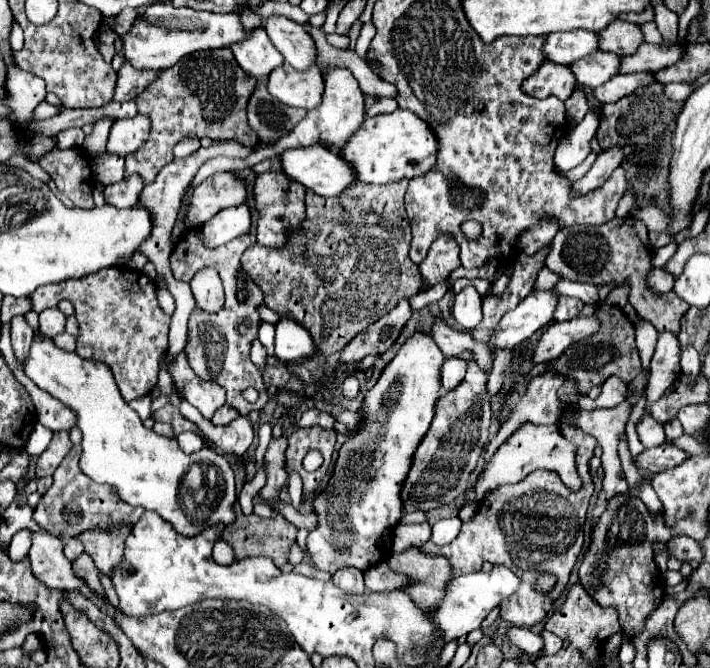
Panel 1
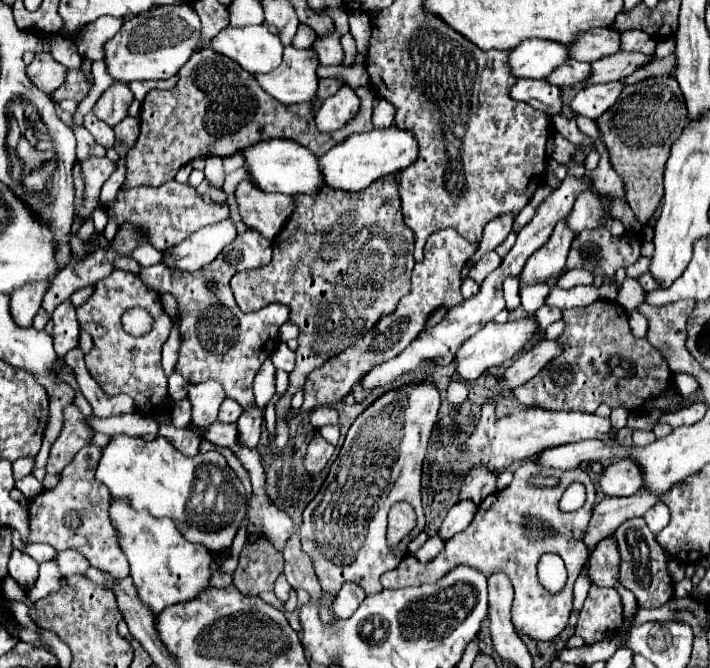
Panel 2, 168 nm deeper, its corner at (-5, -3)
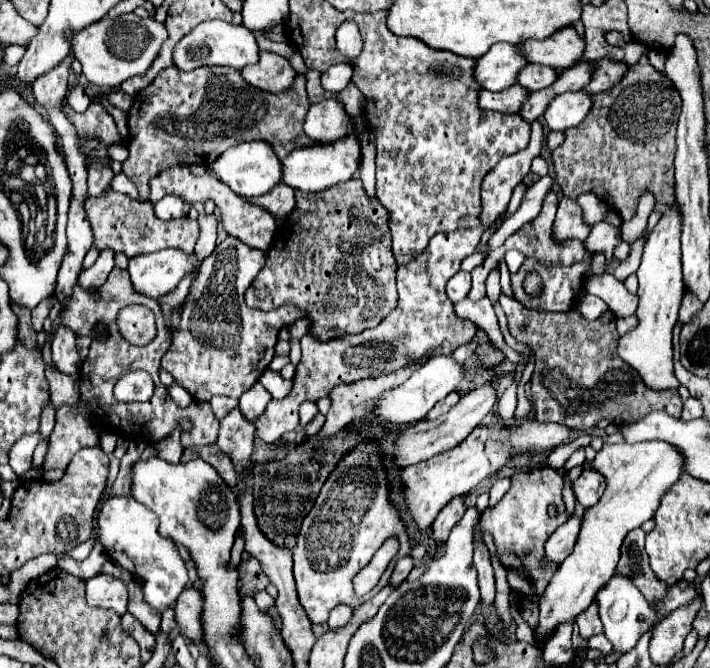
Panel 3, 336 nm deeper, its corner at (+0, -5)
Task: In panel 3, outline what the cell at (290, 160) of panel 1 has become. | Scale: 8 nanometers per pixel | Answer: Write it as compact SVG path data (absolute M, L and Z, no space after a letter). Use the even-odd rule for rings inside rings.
M237 144L235 148L225 150L211 166L209 170L215 174L217 180L227 184L237 196L251 200L255 196L263 196L263 192L269 192L275 184L279 184L279 158L275 156L273 148L267 148L267 144Z

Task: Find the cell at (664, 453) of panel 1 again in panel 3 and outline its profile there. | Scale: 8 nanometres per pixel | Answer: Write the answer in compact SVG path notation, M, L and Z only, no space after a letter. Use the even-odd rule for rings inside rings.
M585 468L581 472L581 476L577 480L573 480L571 488L573 488L575 500L583 508L589 508L589 506L595 506L599 502L599 498L603 496L605 480L603 480L603 476L599 476L599 472L595 472L591 468Z

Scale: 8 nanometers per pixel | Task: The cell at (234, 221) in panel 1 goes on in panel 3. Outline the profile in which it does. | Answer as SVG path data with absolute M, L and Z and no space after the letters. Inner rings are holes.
M175 250L135 256L135 260L129 260L133 290L141 296L157 300L171 292L195 264L199 264L195 254L183 256L183 252Z

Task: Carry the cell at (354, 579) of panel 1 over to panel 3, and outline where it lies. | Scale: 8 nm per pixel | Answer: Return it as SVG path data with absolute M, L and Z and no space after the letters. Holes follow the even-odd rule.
M339 606L339 608L335 608L335 612L331 612L327 624L329 624L331 630L341 628L341 626L345 626L345 624L351 620L351 616L353 616L353 610L351 610L351 608L347 608L347 606Z

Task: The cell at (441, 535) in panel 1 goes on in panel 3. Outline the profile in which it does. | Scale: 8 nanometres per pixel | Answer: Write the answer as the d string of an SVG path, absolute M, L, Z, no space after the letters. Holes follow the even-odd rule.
M411 556L401 558L401 560L395 564L395 568L393 568L393 574L391 574L391 578L389 578L389 586L399 586L399 584L409 576L411 570L413 570L413 558L411 558Z

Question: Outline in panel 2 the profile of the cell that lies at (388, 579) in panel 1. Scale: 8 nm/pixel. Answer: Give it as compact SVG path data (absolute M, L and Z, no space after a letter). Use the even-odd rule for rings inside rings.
M522 462L514 470L514 480L508 488L490 494L480 506L472 520L472 524L452 536L446 542L446 548L430 562L422 564L412 554L406 554L394 570L386 572L380 582L384 588L404 588L404 586L420 586L420 584L434 584L444 574L458 566L470 566L486 576L494 572L504 572L512 586L514 586L514 604L512 604L512 622L518 632L534 638L534 640L552 640L556 638L570 616L572 610L572 588L574 582L588 560L588 548L584 544L584 534L592 516L592 508L596 502L596 486L590 480L588 472L554 472L550 474L558 480L558 486L544 486L536 488L530 486L530 466ZM570 482L582 482L588 488L588 500L578 512L562 512L558 502L562 492L568 488ZM554 552L566 562L568 582L564 590L556 596L550 596L536 578L536 564L542 554Z

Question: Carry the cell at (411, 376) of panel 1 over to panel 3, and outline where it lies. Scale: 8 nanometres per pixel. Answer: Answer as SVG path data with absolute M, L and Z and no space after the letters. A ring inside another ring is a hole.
M375 444L369 448L357 448L341 458L341 462L323 484L315 508L303 520L303 528L293 550L293 574L299 602L313 624L325 624L329 612L339 604L347 604L353 610L363 604L365 598L359 598L353 592L353 576L369 564L373 554L391 536L399 540L399 552L383 572L379 584L369 592L369 596L375 596L379 588L387 584L395 562L407 556L411 548L405 524L389 502L389 486L381 466L381 452L375 450ZM369 526L373 526L373 532Z

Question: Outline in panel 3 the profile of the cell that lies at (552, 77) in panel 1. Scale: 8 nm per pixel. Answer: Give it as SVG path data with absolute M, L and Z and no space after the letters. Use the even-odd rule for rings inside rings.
M513 84L501 92L481 90L477 102L479 102L481 110L495 110L495 112L513 114L519 110L519 104L523 104L525 98L527 98L527 90L519 88L519 84Z

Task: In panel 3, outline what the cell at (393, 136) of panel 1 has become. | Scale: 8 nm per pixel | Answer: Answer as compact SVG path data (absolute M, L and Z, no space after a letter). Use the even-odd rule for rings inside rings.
M357 138L337 140L335 144L311 144L293 150L289 156L281 160L281 182L291 186L293 190L323 192L331 188L331 184L351 180L359 170L359 162L361 162L361 148Z

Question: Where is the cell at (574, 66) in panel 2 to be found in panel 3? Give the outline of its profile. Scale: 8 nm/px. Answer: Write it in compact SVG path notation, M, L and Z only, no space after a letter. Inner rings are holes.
M527 64L519 70L517 74L517 84L523 86L525 90L533 92L533 90L541 90L541 88L547 88L555 82L557 74L553 68L547 68L547 66L541 66L541 64Z

